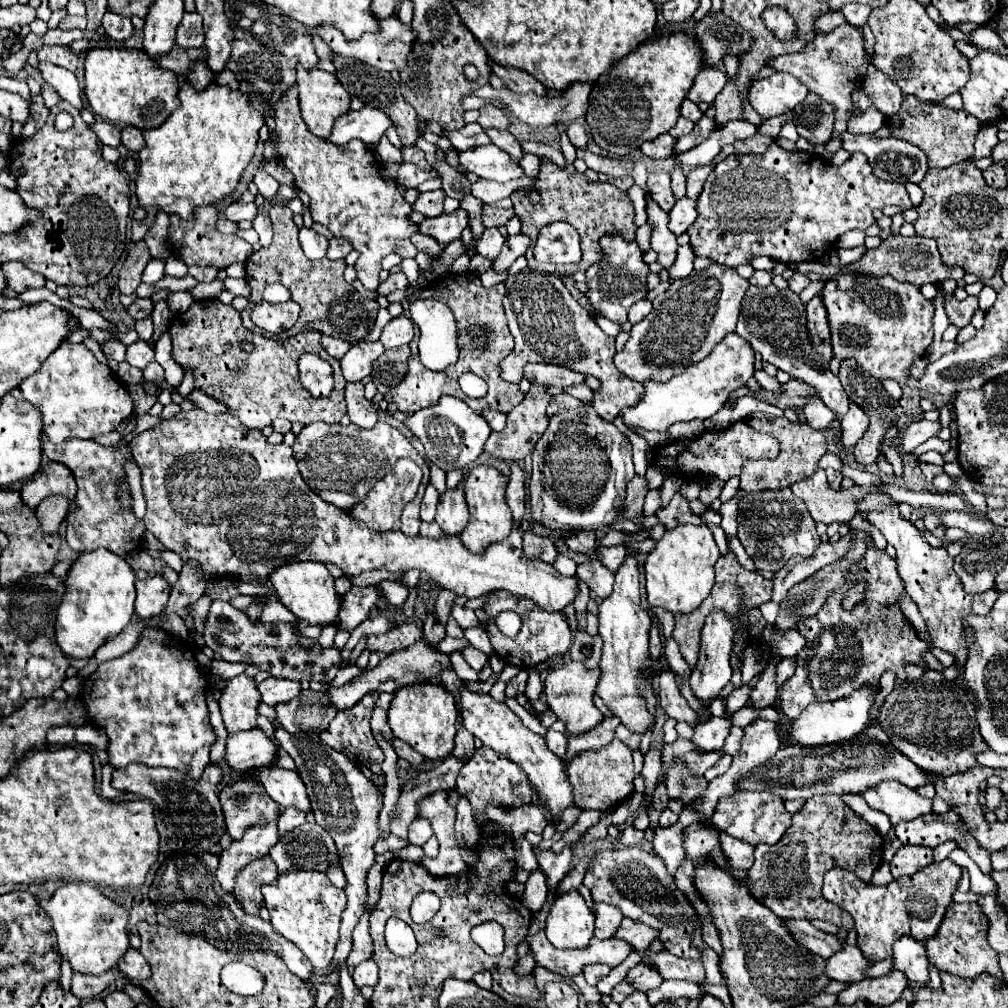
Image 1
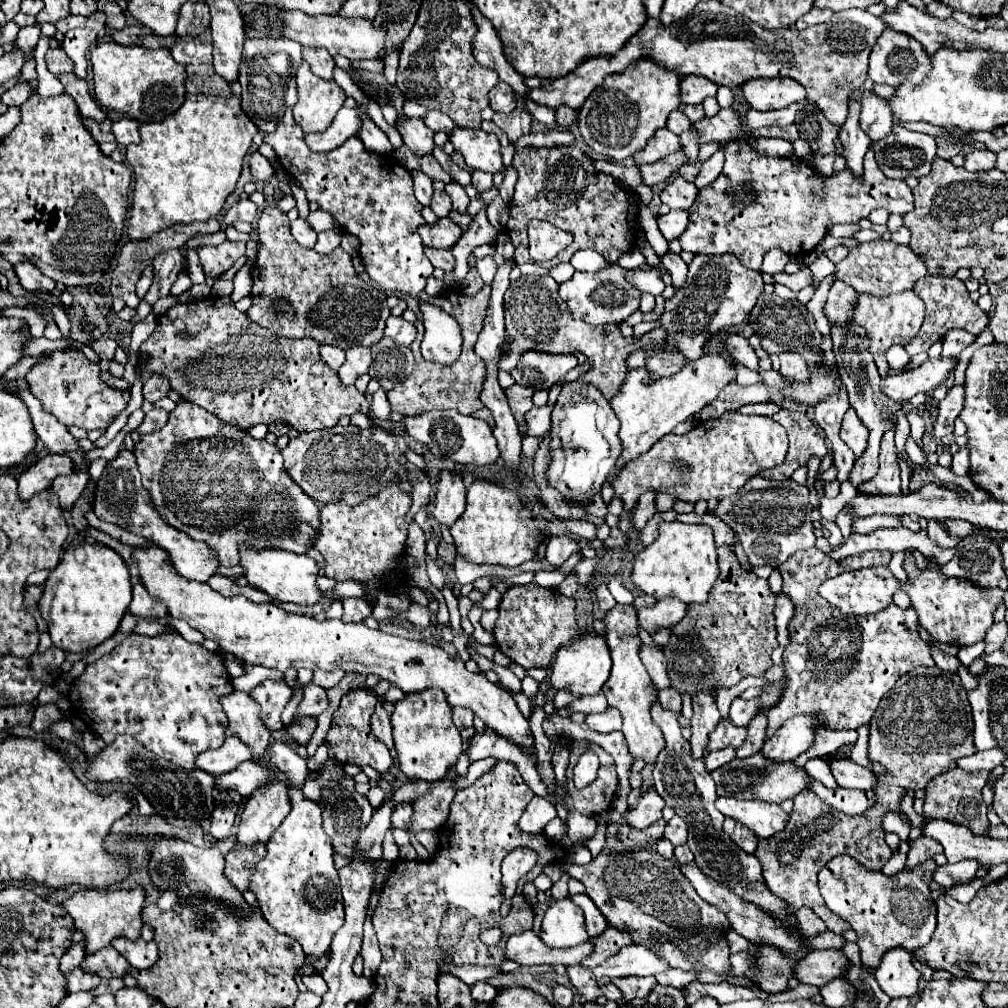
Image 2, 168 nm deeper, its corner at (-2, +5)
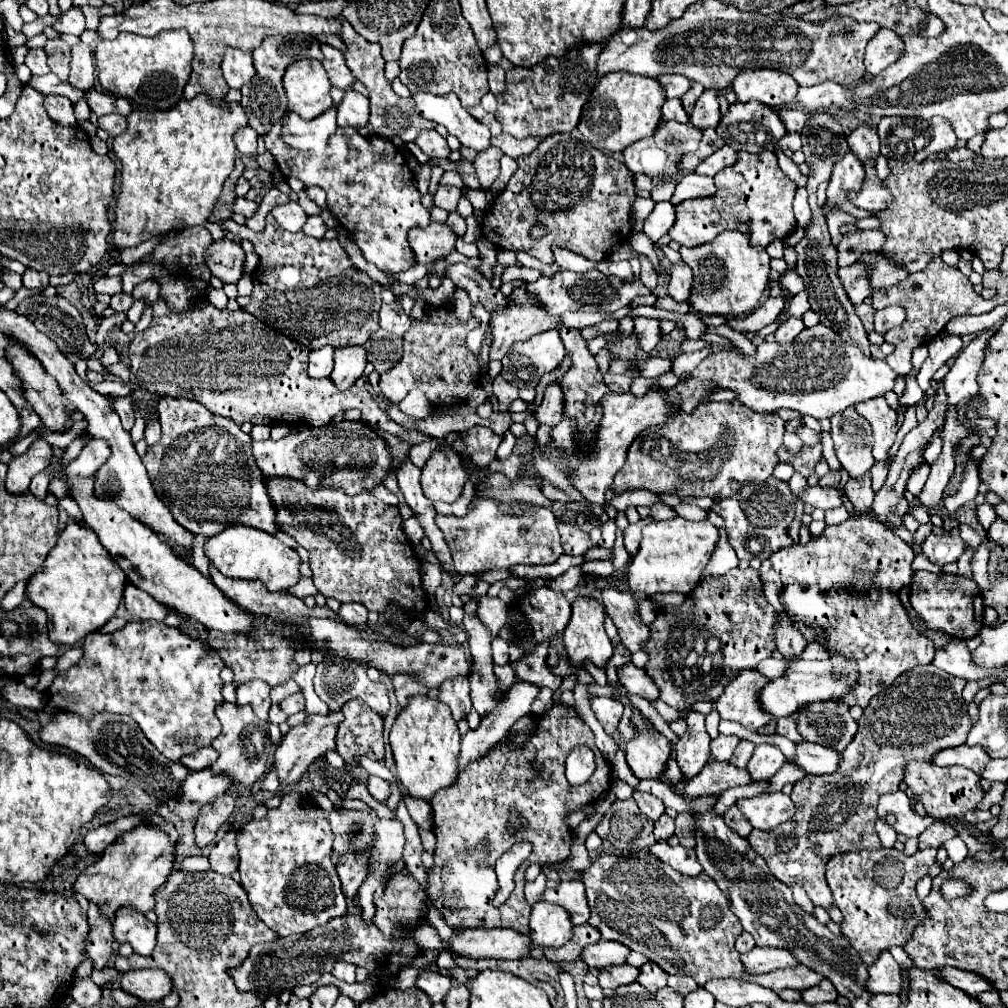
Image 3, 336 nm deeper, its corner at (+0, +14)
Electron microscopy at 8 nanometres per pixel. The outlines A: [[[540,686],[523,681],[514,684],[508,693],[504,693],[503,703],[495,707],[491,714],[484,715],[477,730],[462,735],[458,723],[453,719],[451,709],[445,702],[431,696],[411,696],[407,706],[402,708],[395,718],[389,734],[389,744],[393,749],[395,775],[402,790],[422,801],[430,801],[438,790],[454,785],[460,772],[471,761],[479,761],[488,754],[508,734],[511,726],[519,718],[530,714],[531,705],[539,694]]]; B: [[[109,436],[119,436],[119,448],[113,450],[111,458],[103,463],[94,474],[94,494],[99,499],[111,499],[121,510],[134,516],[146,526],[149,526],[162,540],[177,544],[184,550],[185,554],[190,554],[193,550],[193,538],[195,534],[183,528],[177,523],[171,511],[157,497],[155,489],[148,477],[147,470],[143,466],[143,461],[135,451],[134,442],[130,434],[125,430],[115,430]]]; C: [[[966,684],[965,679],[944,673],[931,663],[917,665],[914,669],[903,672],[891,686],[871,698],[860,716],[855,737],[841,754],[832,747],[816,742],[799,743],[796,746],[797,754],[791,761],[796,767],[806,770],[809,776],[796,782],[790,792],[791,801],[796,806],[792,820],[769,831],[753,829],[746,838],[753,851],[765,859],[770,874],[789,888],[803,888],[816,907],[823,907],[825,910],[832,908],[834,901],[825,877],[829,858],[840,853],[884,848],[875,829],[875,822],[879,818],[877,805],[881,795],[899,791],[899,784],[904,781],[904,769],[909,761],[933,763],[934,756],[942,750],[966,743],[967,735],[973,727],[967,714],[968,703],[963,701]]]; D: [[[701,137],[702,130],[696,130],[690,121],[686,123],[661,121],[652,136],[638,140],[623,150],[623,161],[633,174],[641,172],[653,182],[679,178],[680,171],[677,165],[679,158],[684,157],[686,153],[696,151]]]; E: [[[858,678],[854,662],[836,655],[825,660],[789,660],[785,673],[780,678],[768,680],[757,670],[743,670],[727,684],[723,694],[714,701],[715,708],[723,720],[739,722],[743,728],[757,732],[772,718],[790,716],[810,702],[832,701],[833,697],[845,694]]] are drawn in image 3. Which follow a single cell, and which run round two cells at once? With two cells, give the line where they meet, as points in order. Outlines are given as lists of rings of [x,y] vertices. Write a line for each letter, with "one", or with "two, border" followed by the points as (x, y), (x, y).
A: two, border (462, 735), (456, 757), (458, 772)
B: one
C: two, border (841, 754), (839, 766), (832, 773), (809, 775)
D: one
E: two, border (768, 680), (758, 691), (756, 701), (772, 717)

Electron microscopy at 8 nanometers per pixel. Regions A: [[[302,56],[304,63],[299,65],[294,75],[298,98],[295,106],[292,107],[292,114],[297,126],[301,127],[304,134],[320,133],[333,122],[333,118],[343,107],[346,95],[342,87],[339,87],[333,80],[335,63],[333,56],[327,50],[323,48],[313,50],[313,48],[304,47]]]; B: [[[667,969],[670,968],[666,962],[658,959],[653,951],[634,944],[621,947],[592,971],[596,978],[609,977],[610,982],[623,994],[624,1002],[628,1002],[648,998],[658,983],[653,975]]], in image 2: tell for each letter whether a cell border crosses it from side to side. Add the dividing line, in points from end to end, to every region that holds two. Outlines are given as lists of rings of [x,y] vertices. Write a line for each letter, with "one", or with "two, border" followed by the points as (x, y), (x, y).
A: two, border (304, 62), (317, 75), (333, 82)
B: two, border (652, 976), (631, 975), (614, 977), (611, 980)

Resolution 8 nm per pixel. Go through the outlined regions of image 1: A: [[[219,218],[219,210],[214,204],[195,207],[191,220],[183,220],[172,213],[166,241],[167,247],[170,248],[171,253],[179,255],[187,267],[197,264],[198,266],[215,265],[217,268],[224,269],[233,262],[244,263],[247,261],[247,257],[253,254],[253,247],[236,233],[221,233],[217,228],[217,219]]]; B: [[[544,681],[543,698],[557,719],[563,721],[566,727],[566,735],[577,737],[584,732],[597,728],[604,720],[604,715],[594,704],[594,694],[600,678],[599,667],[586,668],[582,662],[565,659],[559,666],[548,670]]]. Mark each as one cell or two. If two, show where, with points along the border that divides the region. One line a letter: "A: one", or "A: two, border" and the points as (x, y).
A: one
B: one

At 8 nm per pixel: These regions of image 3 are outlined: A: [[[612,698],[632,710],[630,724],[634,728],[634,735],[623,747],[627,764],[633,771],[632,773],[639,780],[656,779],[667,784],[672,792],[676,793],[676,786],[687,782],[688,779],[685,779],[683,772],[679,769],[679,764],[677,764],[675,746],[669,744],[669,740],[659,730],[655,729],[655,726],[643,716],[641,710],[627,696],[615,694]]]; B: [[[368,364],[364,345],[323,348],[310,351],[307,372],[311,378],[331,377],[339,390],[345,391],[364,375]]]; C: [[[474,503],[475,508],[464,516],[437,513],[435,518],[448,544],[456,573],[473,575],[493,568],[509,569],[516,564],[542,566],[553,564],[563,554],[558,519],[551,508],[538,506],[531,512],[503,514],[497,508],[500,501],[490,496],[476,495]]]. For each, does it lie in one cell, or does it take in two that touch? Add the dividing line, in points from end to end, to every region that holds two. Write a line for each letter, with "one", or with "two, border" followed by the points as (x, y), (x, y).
A: two, border (671, 745), (665, 767), (656, 779)
B: two, border (335, 348), (333, 362), (330, 376)
C: one

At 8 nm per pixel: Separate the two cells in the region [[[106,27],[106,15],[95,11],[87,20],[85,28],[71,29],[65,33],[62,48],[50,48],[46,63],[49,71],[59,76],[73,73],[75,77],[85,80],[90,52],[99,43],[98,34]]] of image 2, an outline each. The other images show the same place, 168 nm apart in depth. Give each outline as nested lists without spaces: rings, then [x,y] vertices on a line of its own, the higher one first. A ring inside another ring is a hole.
[[[95,11],[87,20],[85,28],[71,29],[65,33],[63,51],[73,61],[73,74],[79,79],[87,77],[87,66],[90,52],[99,43],[98,34],[106,27],[106,15]]]
[[[50,48],[46,54],[47,68],[53,75],[59,76],[73,72],[73,61],[65,54],[63,48]]]

